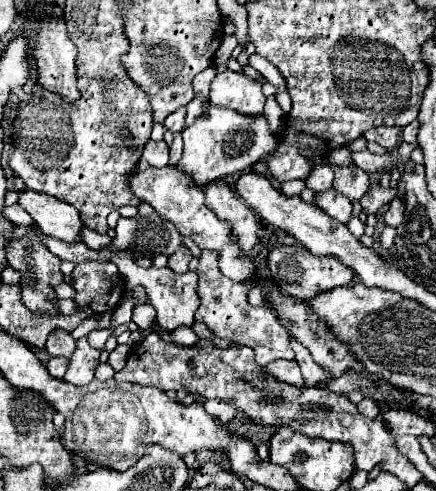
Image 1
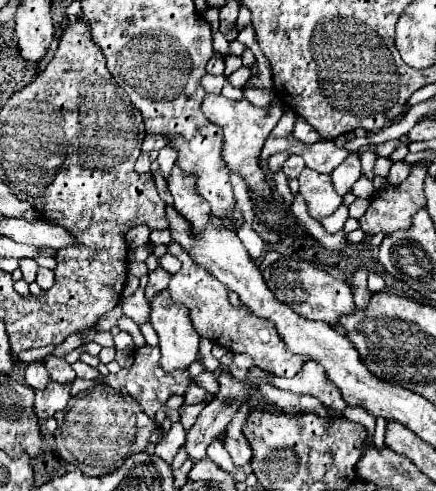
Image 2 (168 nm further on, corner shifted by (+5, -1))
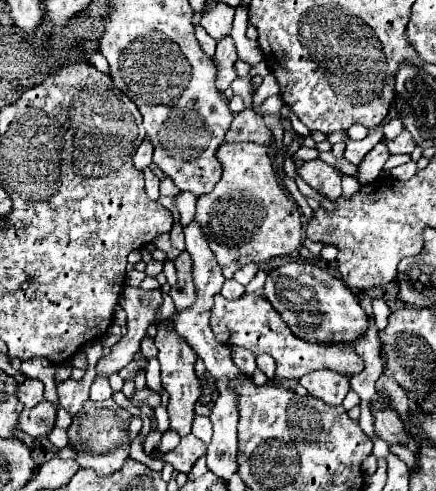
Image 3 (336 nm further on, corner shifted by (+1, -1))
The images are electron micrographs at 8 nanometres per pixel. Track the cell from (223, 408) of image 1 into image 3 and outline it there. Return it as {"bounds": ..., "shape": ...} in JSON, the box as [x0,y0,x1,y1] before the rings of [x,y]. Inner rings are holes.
{"bounds":[162,435,206,473],"shape":[[[186,435],[180,439],[180,445],[174,451],[162,455],[162,461],[168,461],[176,471],[188,473],[196,463],[196,459],[200,459],[204,453],[206,453],[206,445],[198,437]]]}

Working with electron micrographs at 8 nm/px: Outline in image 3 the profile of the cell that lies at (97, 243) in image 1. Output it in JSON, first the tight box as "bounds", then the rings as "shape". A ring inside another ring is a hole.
{"bounds":[154,321,200,437],"shape":[[[174,321],[158,323],[158,335],[154,341],[158,347],[158,361],[160,361],[160,369],[162,369],[162,385],[170,395],[170,403],[168,403],[170,427],[174,431],[178,431],[178,435],[182,437],[182,435],[190,433],[192,419],[194,419],[194,407],[196,407],[196,401],[200,397],[200,381],[198,381],[196,371],[194,371],[198,355],[194,353],[194,349],[190,349],[190,345],[186,345],[186,341],[182,341],[182,337],[178,337],[178,333],[174,333]]]}

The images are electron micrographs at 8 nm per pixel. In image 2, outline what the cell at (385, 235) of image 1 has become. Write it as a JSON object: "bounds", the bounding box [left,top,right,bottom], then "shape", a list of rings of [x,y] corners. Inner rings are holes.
{"bounds":[368,271,386,293],"shape":[[[370,271],[370,275],[368,275],[368,291],[370,293],[378,293],[378,291],[384,291],[384,289],[386,287],[384,287],[382,275],[376,273],[376,271]]]}

